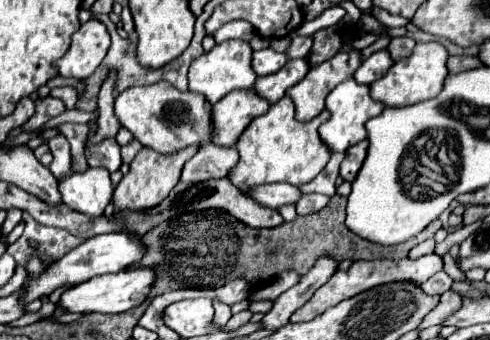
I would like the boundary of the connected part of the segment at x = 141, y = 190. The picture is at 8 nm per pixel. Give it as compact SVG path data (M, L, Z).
M190 145L176 153L164 155L164 153L156 153L154 149L142 147L138 151L138 155L134 157L134 161L130 163L130 173L124 175L122 181L118 183L118 187L114 189L116 209L146 209L146 207L158 205L164 197L168 197L170 189L180 181L180 171L182 171L184 163L190 157L194 157L196 151L198 151L198 145Z

